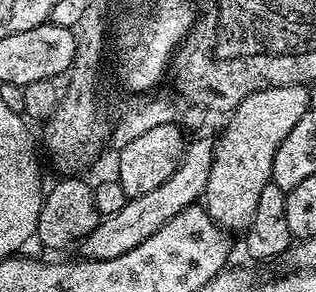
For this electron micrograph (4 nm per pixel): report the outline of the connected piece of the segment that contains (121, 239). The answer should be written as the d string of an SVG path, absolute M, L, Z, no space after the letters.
M206 135L195 136L186 146L185 153L182 154L182 161L178 164L178 170L160 187L153 191L148 191L148 195L131 197L121 211L116 211L116 215L108 215L99 220L96 228L80 242L81 256L91 261L103 261L104 259L116 259L132 247L140 247L148 235L156 235L168 219L180 215L189 205L199 204L200 198L205 194L206 184L210 168L214 162L215 142L209 141Z

